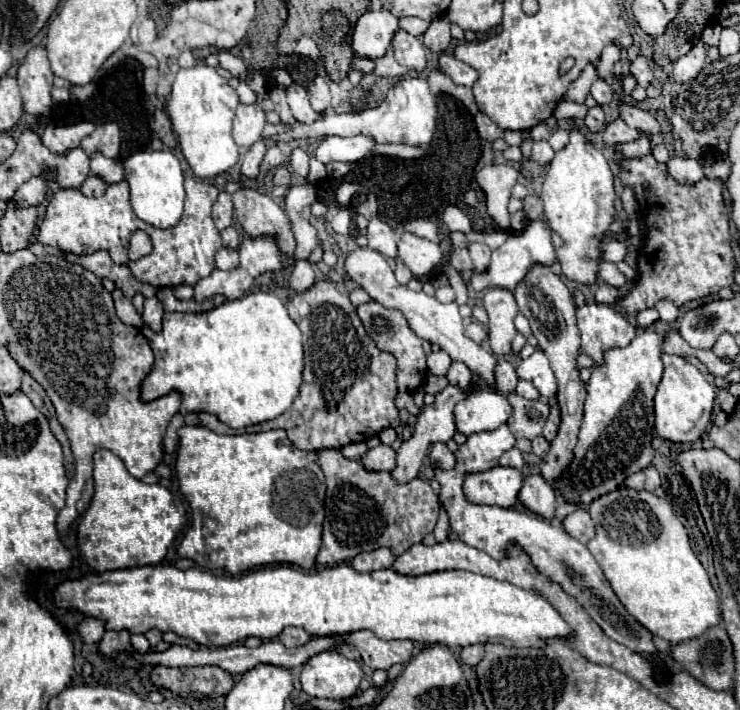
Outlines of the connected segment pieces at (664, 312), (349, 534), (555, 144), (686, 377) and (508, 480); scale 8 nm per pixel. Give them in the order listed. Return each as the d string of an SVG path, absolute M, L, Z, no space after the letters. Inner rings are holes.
M658 301L656 305L658 313L660 313L660 319L666 321L666 323L674 323L678 319L678 307L672 303L672 301Z
M334 449L320 451L318 463L326 475L326 509L330 509L324 519L322 547L316 557L318 565L340 565L362 551L374 551L378 547L388 547L394 555L400 555L414 543L420 543L426 529L432 533L440 505L428 481L412 479L410 483L400 485L390 477L390 473L366 471L362 463L348 461Z
M556 129L556 131L552 131L552 137L548 141L550 141L552 149L558 151L558 149L562 149L568 143L568 133L564 129Z
M662 355L662 363L664 363L664 377L654 397L656 431L660 437L674 443L694 443L708 429L716 389L704 379L704 375L694 365L690 365L680 355Z
M496 465L488 471L470 473L464 479L464 495L470 503L476 505L512 507L518 499L522 481L524 481L522 471Z

